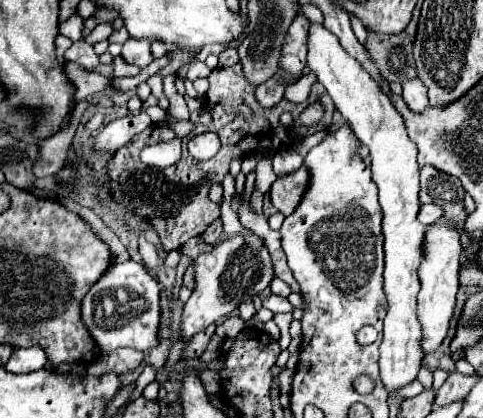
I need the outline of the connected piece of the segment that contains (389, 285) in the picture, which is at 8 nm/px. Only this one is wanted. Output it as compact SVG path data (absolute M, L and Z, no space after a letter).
M311 23L309 29L309 55L307 55L307 65L309 69L317 75L317 81L321 81L331 95L337 111L345 117L349 123L351 131L355 137L369 147L371 151L371 175L373 181L379 187L379 203L383 209L383 237L385 237L385 273L383 273L383 291L389 301L389 311L385 317L385 333L383 341L379 347L379 371L381 371L381 383L389 397L395 397L399 389L409 385L417 373L419 373L419 361L423 359L423 353L419 353L419 321L416 310L413 310L413 303L417 299L417 293L421 289L419 283L419 265L423 261L423 247L425 247L425 235L431 225L423 225L417 215L419 215L419 165L417 165L417 145L411 141L407 135L407 127L403 117L397 113L397 109L391 105L387 95L375 87L375 81L363 71L363 67L345 53L345 49L335 41L335 35L329 33L325 27Z

